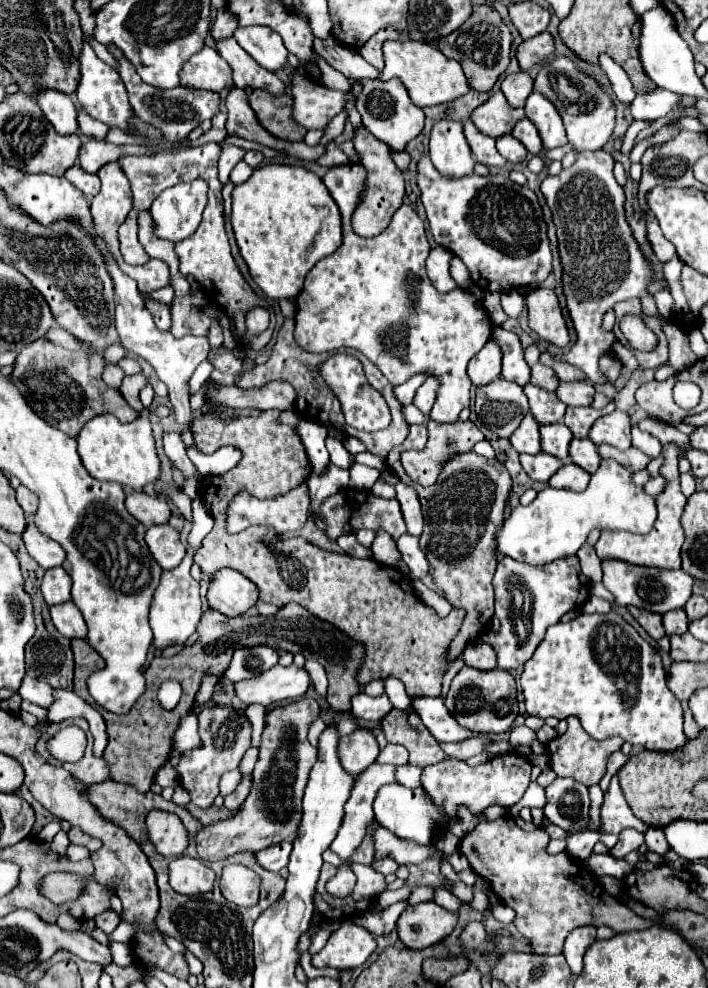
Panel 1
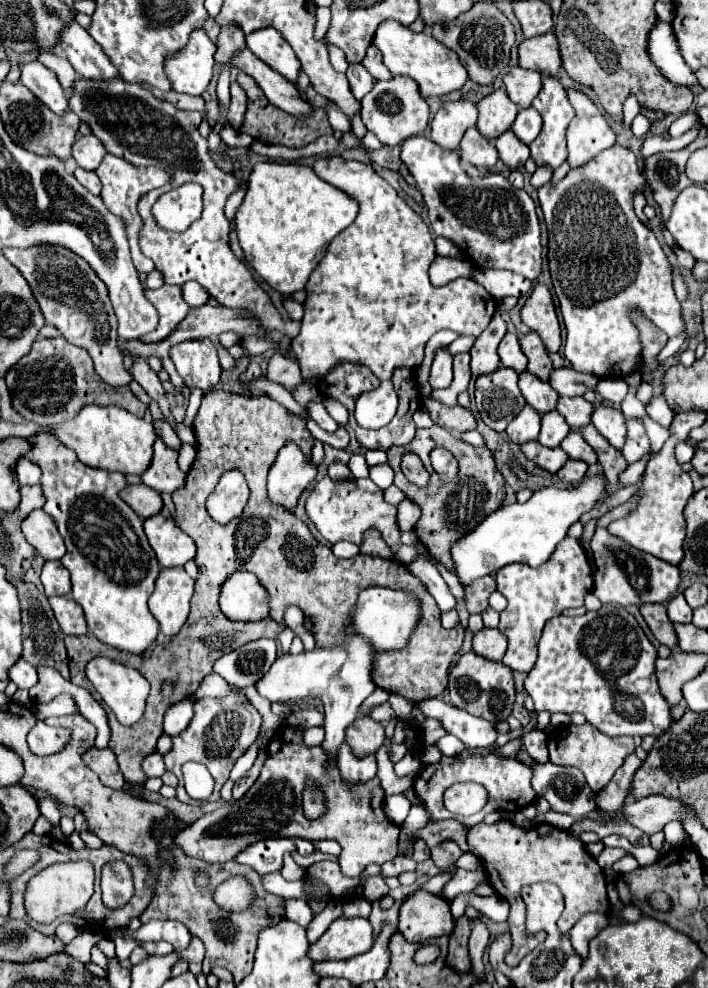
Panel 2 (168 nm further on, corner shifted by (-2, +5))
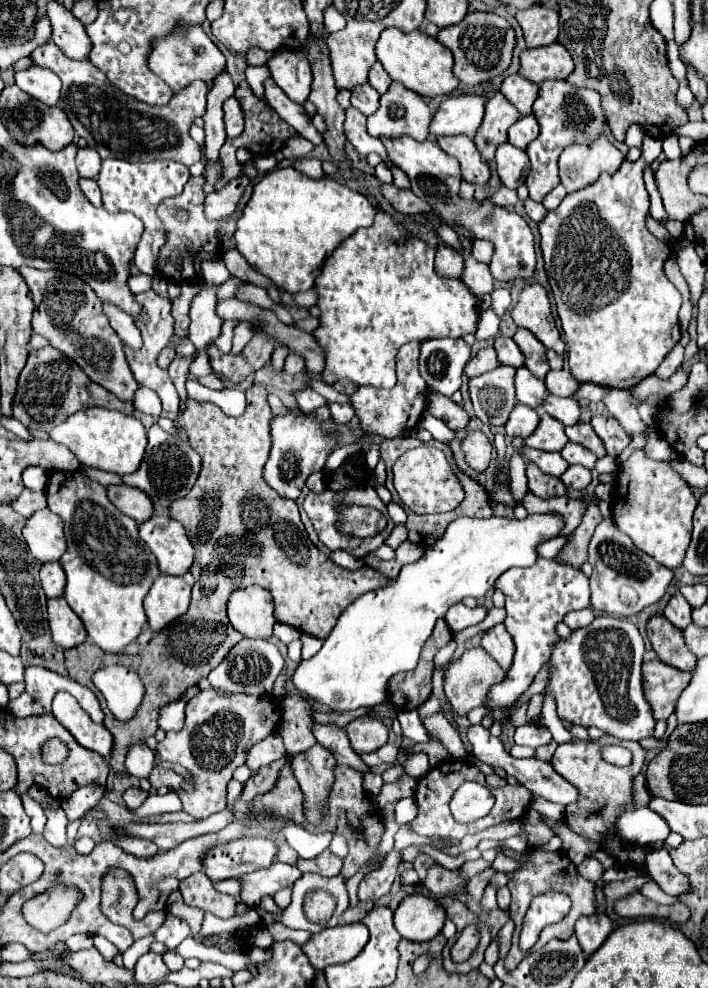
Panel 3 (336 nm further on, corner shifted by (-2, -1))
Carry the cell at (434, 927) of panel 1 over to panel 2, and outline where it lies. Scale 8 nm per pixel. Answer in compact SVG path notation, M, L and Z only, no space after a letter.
M417 889L399 909L399 933L409 943L425 943L429 939L451 935L455 921L449 903L433 893Z

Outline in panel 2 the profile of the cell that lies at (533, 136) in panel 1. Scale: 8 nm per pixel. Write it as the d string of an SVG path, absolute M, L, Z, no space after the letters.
M533 107L521 109L521 111L517 113L513 125L511 125L511 131L513 131L523 143L529 145L529 143L539 135L539 131L541 131L541 115L539 115Z

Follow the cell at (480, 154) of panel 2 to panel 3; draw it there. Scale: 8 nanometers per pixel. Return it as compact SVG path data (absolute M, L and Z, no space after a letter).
M465 135L455 137L443 137L437 139L437 145L447 153L459 159L463 179L469 183L487 183L491 177L491 165L481 159L473 139Z

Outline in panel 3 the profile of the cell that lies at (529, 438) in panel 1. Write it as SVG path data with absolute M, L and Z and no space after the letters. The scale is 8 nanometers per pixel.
M521 403L515 405L515 409L511 411L509 415L509 421L505 425L505 431L507 431L507 437L523 437L527 439L539 425L539 415L535 409L529 409L529 407L523 407Z

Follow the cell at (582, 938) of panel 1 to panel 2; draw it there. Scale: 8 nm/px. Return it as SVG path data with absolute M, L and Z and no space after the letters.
M587 913L585 917L581 917L573 929L569 931L571 933L571 943L575 947L575 951L585 959L587 957L587 945L593 937L599 935L601 929L605 929L609 925L609 917L607 913Z

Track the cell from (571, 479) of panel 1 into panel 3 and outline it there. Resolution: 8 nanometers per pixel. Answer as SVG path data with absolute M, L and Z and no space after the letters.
M571 465L563 475L561 481L567 489L585 489L591 483L591 471L583 465Z

